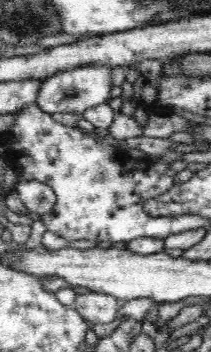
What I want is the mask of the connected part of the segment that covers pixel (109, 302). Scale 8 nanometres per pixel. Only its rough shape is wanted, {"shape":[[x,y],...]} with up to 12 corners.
{"shape":[[91,291],[76,296],[74,307],[86,322],[116,320],[115,296]]}

